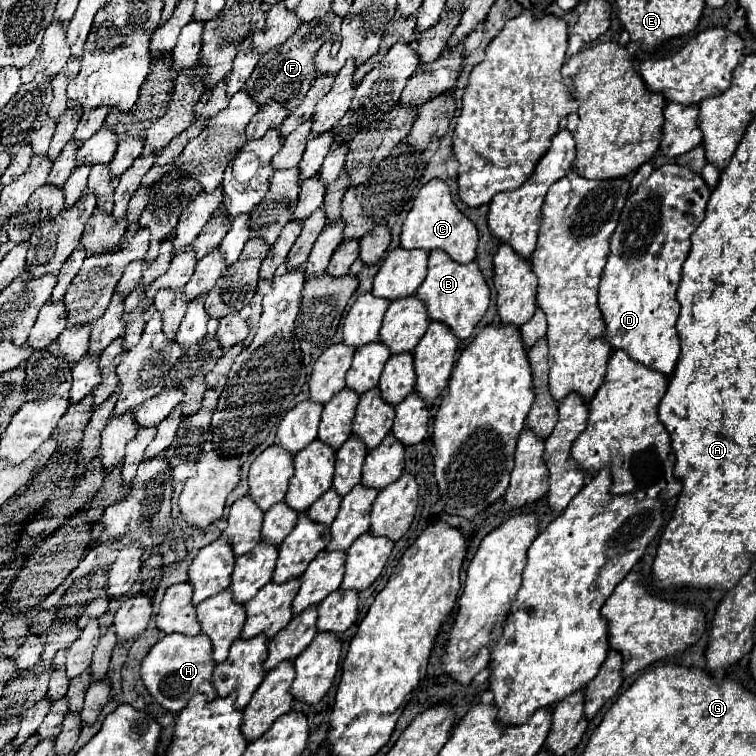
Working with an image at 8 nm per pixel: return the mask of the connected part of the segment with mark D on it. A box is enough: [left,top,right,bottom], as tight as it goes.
[598,164,710,376]

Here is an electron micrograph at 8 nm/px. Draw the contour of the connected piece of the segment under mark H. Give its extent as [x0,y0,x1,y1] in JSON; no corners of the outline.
[140,634,216,712]

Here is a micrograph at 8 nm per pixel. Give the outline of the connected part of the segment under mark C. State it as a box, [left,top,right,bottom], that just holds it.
[402,180,478,264]

